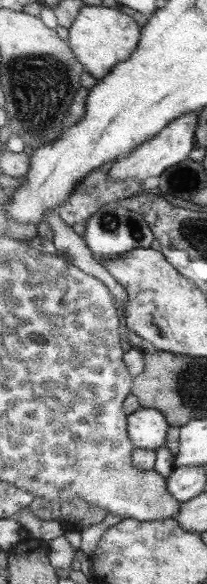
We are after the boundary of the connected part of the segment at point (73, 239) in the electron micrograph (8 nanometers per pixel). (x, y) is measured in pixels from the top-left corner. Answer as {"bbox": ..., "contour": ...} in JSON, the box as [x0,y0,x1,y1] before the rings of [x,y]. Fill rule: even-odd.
{"bbox":[43,210,127,307],"contour":[[[50,210],[43,221],[48,223],[53,231],[52,239],[55,254],[69,264],[80,268],[80,271],[101,280],[107,286],[108,291],[112,292],[112,298],[116,299],[116,302],[122,307],[122,304],[127,301],[124,288],[118,285],[116,280],[106,271],[106,268],[92,257],[91,251],[82,239],[82,235],[79,236],[70,226],[62,222],[62,218],[58,216],[56,210]]]}

